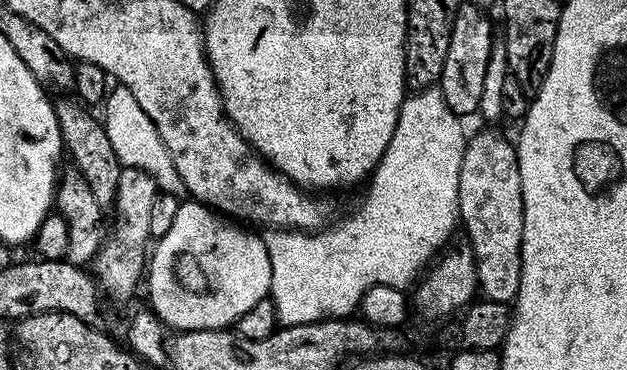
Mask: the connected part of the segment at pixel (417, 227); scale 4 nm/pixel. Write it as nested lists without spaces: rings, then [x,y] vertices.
[[[440,87],[422,88],[406,95],[405,101],[401,104],[399,110],[399,119],[395,126],[395,134],[391,134],[391,142],[383,154],[381,161],[371,173],[371,179],[368,181],[369,193],[365,196],[365,201],[357,208],[354,216],[346,218],[342,224],[326,227],[324,230],[286,230],[283,228],[274,228],[264,233],[263,239],[267,246],[267,254],[271,258],[271,286],[269,287],[269,296],[272,299],[275,310],[277,311],[278,321],[282,325],[290,324],[299,326],[300,324],[315,322],[316,320],[332,320],[334,318],[349,318],[358,311],[359,305],[365,292],[371,286],[391,286],[402,290],[408,289],[408,284],[412,285],[414,281],[422,275],[423,269],[450,243],[449,235],[459,224],[459,213],[457,210],[457,195],[459,194],[459,166],[463,166],[463,154],[467,143],[467,131],[463,125],[462,117],[456,116],[447,106],[443,98]]]

